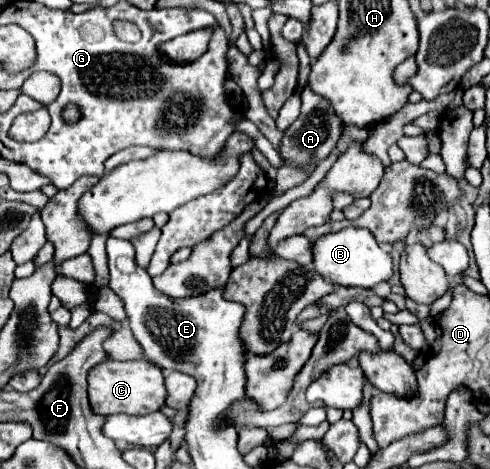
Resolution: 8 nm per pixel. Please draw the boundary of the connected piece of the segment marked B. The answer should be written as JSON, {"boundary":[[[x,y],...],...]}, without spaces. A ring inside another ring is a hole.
{"boundary":[[[344,228],[326,234],[314,242],[312,254],[316,272],[340,286],[374,288],[378,282],[386,282],[392,276],[392,256],[378,246],[376,238],[366,228]]]}

